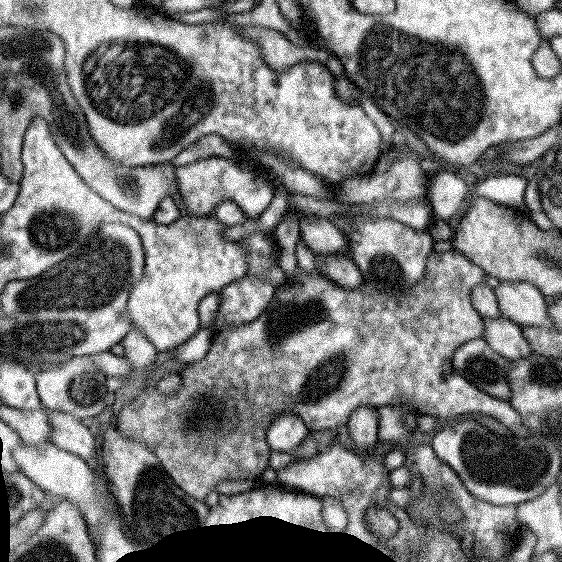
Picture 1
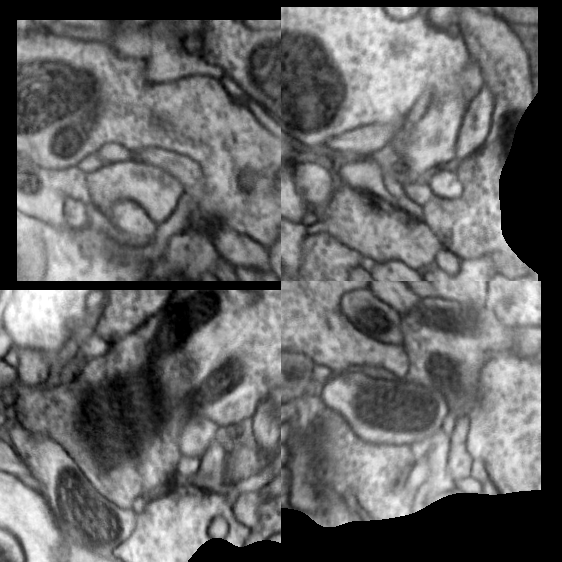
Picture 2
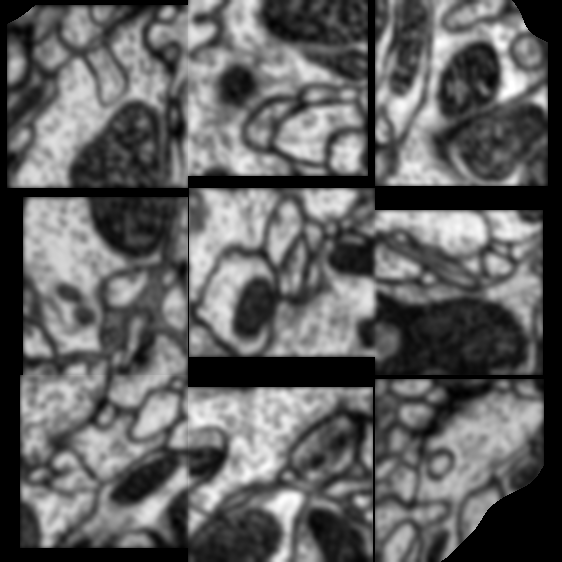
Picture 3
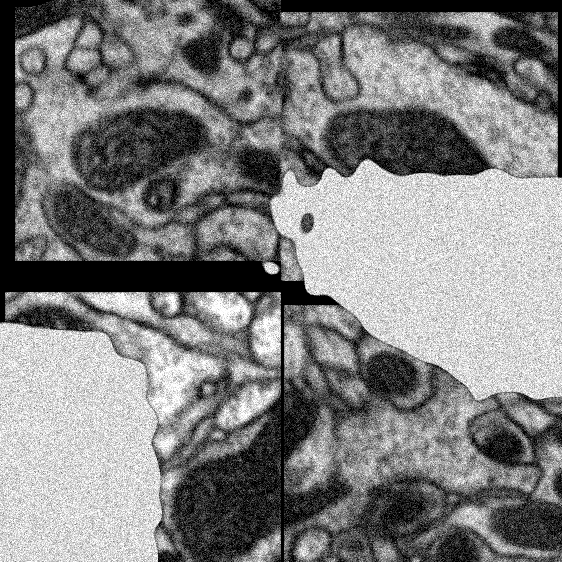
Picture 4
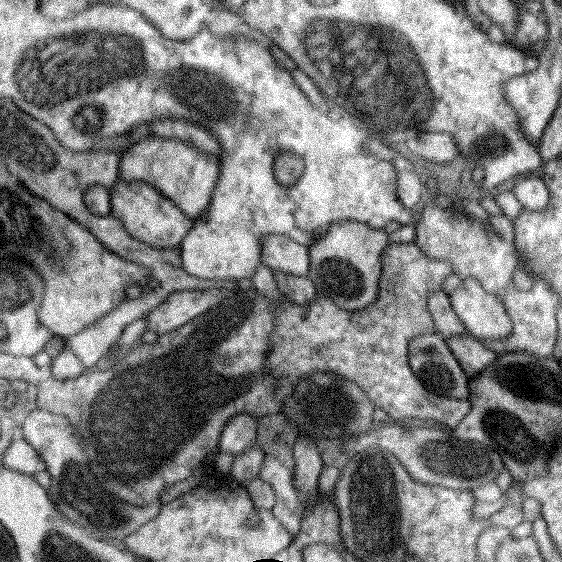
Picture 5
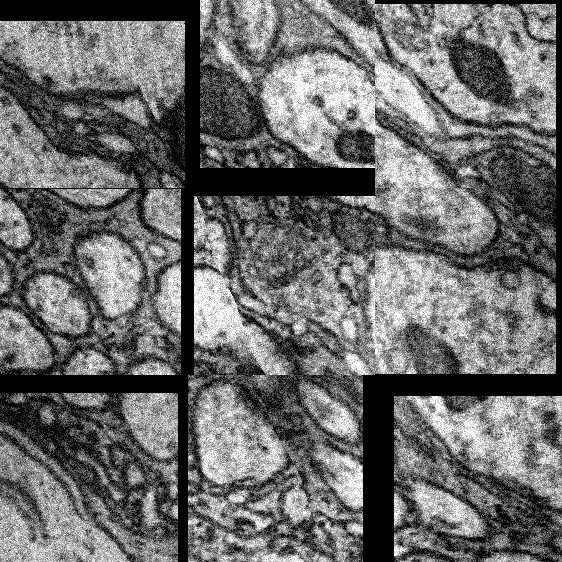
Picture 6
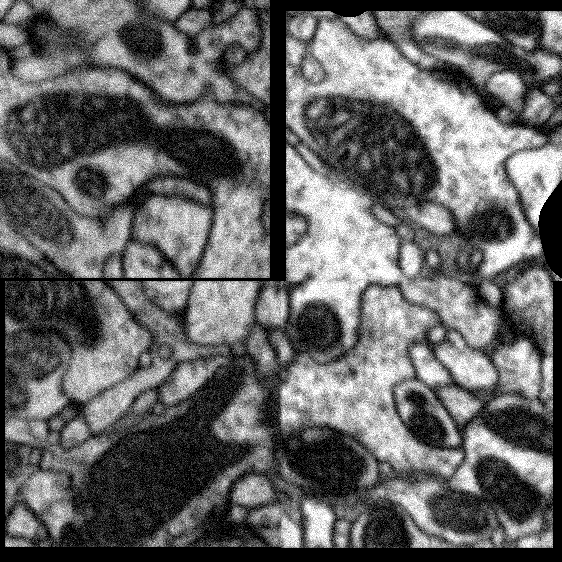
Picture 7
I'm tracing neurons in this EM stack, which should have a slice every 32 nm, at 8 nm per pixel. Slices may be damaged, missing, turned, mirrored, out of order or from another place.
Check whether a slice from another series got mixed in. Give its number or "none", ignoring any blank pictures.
6

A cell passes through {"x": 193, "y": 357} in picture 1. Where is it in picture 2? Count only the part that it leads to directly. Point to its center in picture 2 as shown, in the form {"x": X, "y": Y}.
{"x": 95, "y": 347}

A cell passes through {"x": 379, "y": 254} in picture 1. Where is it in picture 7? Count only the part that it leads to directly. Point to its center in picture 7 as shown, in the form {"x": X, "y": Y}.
{"x": 325, "y": 307}

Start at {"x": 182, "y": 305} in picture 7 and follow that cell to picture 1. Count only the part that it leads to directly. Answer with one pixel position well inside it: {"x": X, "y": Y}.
{"x": 228, "y": 213}

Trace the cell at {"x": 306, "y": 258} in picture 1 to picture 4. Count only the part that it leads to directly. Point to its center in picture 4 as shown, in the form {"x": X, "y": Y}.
{"x": 316, "y": 380}

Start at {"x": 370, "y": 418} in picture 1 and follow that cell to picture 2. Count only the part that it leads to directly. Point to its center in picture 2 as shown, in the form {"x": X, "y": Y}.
{"x": 268, "y": 433}

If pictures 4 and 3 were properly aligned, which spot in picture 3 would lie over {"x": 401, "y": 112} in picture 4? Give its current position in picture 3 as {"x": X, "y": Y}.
{"x": 93, "y": 141}

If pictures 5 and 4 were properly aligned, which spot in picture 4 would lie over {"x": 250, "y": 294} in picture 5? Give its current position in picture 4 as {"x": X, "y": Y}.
{"x": 309, "y": 401}

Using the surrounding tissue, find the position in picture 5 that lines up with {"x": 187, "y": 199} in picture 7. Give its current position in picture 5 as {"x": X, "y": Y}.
{"x": 187, "y": 143}

